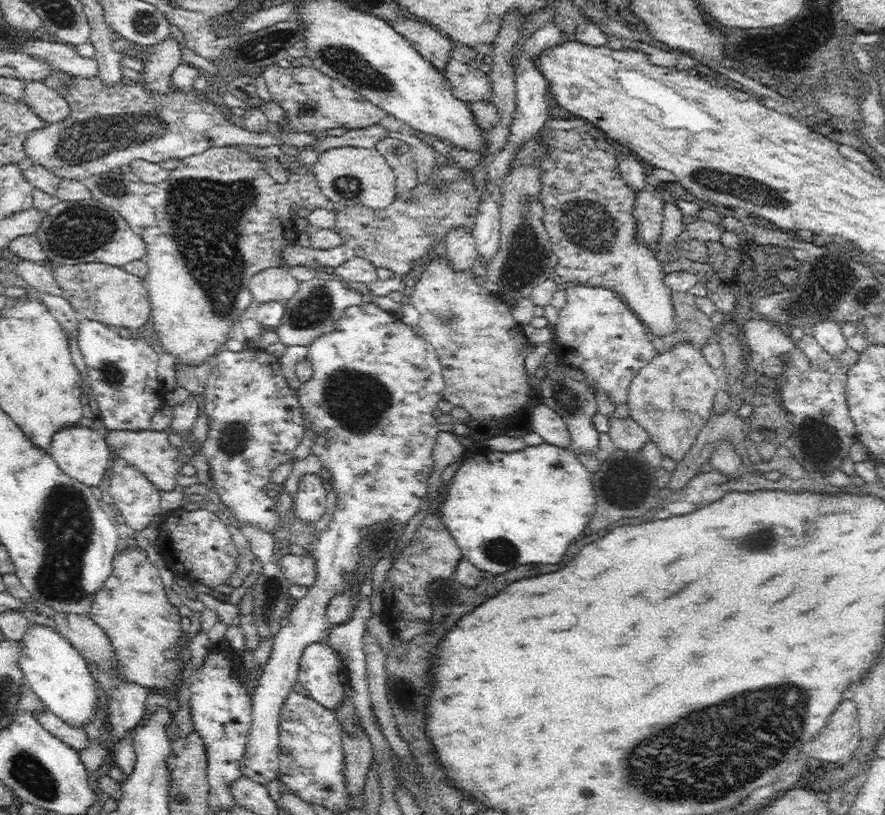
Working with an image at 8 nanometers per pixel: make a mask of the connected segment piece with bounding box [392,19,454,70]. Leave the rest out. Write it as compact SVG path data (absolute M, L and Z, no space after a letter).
M402 19L396 21L392 28L438 70L442 70L451 60L450 51L454 50L454 42L444 33L439 33L428 22Z

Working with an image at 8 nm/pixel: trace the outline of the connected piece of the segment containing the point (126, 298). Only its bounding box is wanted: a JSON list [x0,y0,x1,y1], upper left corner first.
[52,262,151,330]

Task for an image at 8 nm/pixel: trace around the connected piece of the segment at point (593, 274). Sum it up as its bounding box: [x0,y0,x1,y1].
[538,117,675,337]

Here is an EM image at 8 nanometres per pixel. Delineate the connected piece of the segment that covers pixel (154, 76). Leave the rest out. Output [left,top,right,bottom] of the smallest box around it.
[140,37,182,95]

